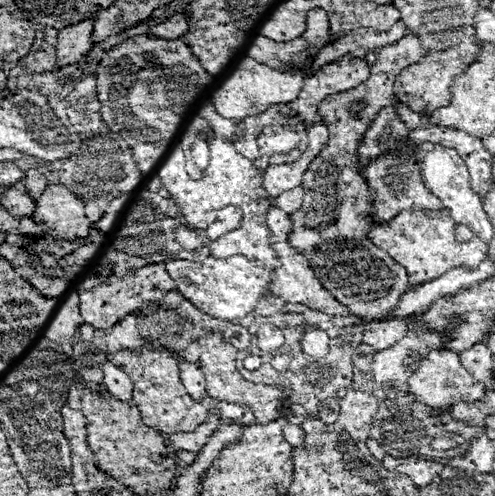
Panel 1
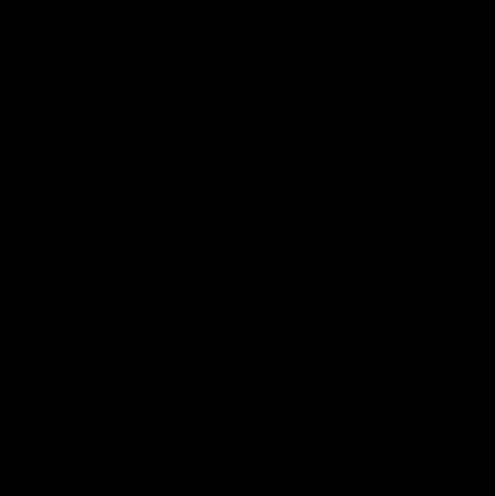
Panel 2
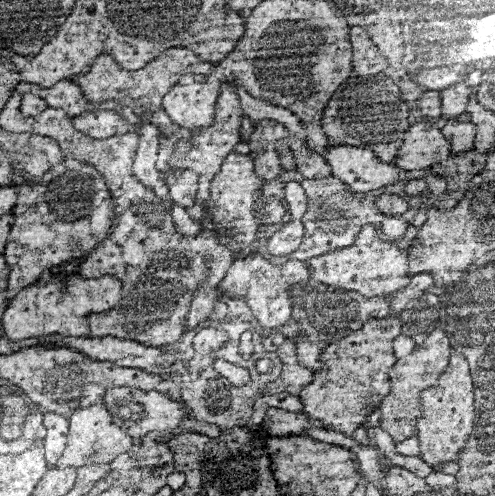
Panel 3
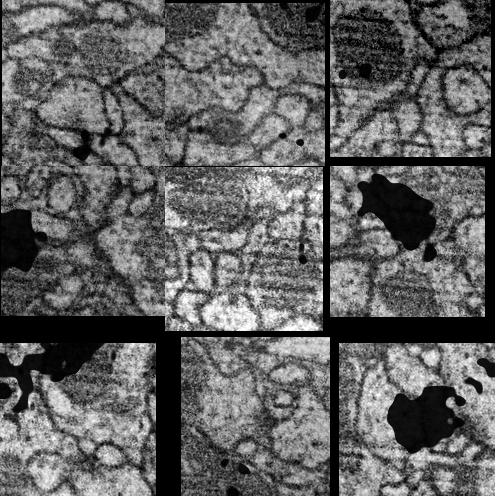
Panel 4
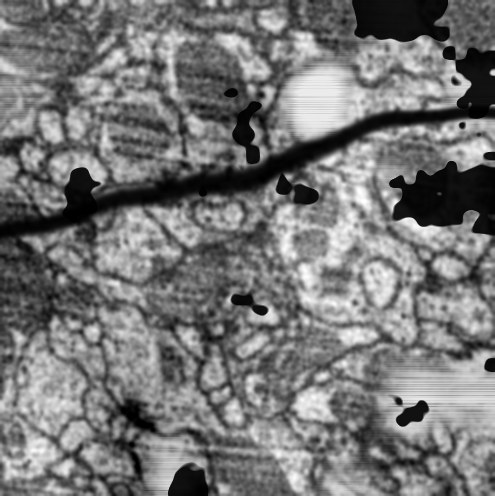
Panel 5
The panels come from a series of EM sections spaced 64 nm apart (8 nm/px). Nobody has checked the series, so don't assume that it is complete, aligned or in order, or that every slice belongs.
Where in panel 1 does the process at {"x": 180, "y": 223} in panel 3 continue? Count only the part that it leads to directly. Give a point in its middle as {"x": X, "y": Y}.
{"x": 290, "y": 200}

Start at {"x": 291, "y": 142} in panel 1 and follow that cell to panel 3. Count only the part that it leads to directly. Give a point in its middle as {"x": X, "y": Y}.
{"x": 208, "y": 147}

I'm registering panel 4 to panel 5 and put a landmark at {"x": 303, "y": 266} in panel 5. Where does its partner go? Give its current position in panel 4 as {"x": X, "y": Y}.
{"x": 141, "y": 269}

